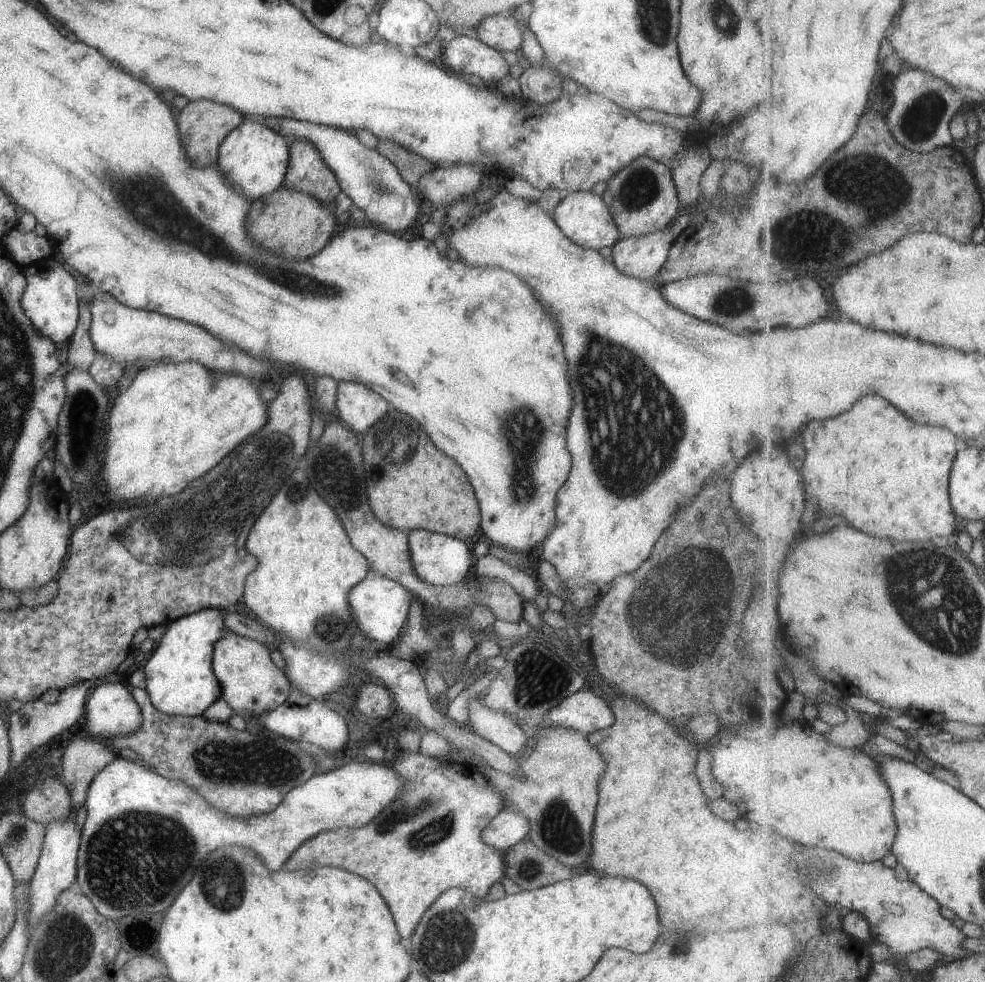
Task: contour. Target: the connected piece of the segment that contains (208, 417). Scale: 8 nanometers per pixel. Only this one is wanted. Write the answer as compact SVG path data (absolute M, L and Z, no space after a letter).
M195 361L184 363L172 362L170 364L160 364L160 362L149 363L149 368L141 370L133 378L133 382L123 392L119 393L119 396L115 397L111 410L109 410L106 416L106 451L104 452L104 463L101 467L101 486L103 484L107 486L107 494L105 496L109 500L113 500L113 502L123 502L123 504L129 502L130 504L135 504L145 500L149 495L154 498L161 498L177 494L189 485L191 480L199 479L202 474L205 474L205 471L213 468L226 453L233 450L233 447L237 446L238 442L247 438L249 434L253 434L253 431L259 430L261 425L266 421L266 403L259 400L259 387L255 387L242 376L218 373L206 369L202 364L196 363Z

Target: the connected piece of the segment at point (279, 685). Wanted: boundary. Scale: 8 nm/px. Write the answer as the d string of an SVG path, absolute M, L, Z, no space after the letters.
M231 631L217 640L212 648L212 671L218 680L222 698L232 710L232 714L249 712L259 716L273 710L283 702L291 691L288 678L269 657L271 648L257 641L245 638Z

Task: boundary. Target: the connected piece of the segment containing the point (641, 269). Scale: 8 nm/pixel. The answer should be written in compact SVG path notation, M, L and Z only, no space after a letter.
M667 230L619 238L611 246L611 262L621 274L645 281L663 266L674 238Z

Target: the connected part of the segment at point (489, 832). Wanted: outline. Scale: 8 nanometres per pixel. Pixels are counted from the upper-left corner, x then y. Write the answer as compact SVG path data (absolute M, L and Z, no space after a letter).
M507 806L481 829L480 839L487 846L504 852L519 842L529 830L528 819Z

